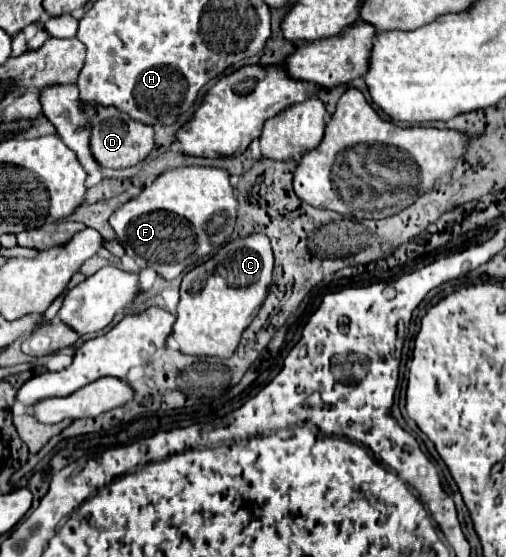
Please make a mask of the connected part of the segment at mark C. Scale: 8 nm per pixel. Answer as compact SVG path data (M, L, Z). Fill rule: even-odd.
M250 234L246 238L228 242L208 262L190 270L182 278L180 304L178 304L178 314L176 314L174 332L172 332L172 336L180 344L180 352L188 356L230 358L240 344L242 332L258 316L258 310L268 296L268 288L272 284L272 268L274 268L274 256L272 256L270 240L264 234Z

